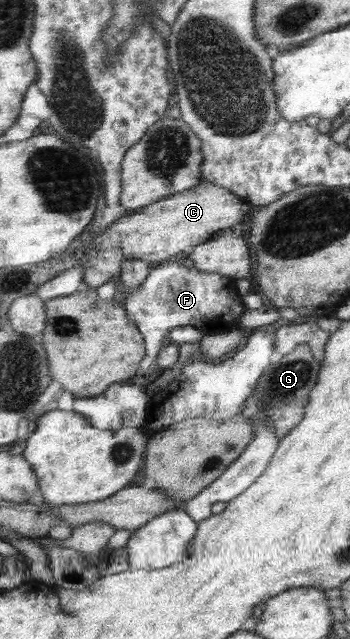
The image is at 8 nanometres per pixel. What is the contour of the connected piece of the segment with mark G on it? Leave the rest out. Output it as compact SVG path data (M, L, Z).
M301 344L289 355L277 357L271 367L263 373L257 389L253 392L253 396L261 408L261 412L250 416L251 422L256 428L256 434L260 422L269 417L272 420L272 425L276 428L276 437L281 440L287 436L305 418L305 410L307 410L307 404L310 403L309 396L319 383L321 369L322 363L315 359L307 344Z

